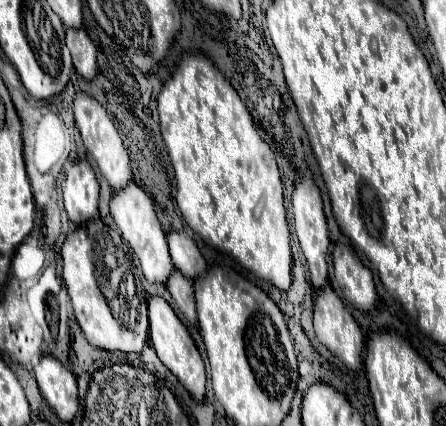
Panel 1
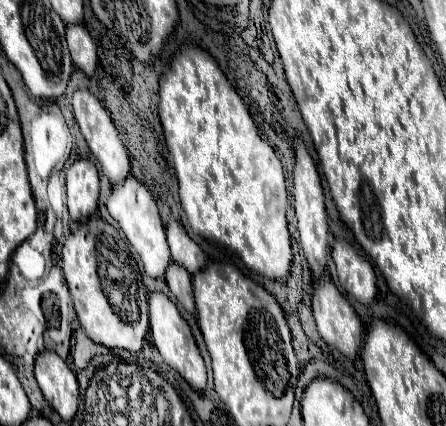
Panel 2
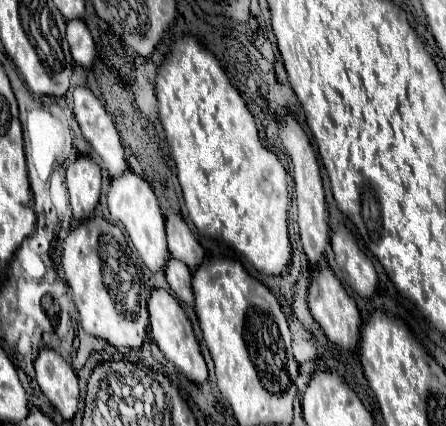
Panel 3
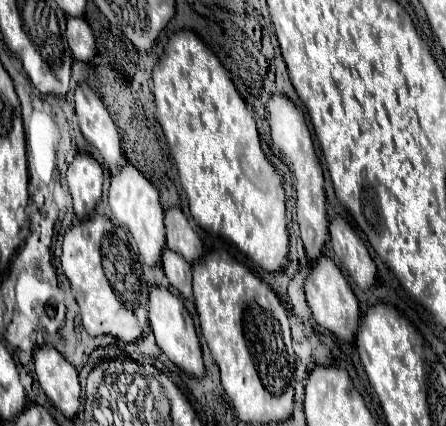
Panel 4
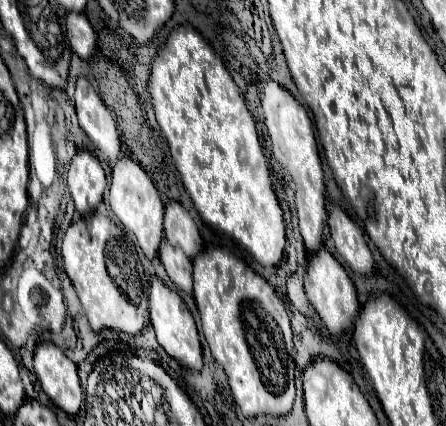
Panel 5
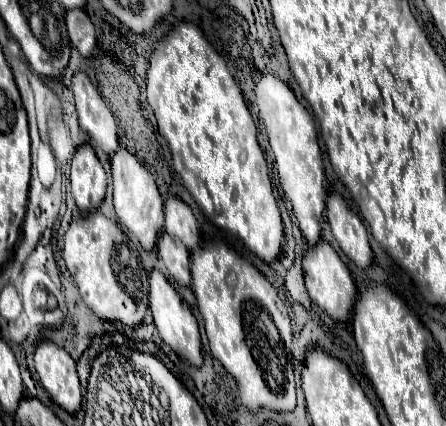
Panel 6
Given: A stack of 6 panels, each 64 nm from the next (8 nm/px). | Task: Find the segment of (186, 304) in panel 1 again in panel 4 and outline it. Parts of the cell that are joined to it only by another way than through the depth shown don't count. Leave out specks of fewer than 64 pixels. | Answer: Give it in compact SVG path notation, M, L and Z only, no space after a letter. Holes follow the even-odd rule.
M164 250L162 268L168 282L182 294L182 298L192 298L192 264L188 264L176 252Z

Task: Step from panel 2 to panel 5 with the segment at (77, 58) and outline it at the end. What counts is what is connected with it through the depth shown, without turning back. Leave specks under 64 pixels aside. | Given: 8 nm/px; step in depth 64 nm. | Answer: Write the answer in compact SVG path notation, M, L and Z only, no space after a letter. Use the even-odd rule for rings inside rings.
M70 12L66 16L66 34L72 46L72 52L78 54L82 60L88 60L96 46L96 34L84 14Z

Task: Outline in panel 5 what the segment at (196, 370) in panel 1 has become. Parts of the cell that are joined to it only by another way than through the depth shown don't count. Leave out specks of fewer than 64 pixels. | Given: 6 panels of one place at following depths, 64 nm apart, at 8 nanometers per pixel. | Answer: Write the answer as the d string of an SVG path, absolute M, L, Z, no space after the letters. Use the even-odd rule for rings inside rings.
M156 276L150 282L150 322L152 322L154 330L156 330L158 344L166 350L168 356L178 360L184 368L202 370L202 348L200 348L194 318L188 312L188 308L184 306L182 298L174 290L164 286L164 282L160 278L156 278Z

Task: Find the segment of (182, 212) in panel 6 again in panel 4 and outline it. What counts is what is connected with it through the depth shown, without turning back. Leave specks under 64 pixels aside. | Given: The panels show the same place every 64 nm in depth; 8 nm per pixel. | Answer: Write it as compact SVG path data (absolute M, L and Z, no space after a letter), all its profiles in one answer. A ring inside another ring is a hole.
M178 206L166 212L166 234L168 234L168 248L178 252L186 262L194 264L200 260L204 246L194 228L190 226L188 218L182 214Z

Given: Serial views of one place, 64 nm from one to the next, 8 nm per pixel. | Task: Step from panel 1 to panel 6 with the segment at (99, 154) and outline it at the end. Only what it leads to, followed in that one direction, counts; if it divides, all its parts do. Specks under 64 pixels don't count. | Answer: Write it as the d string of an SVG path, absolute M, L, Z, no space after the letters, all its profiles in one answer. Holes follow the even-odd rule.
M76 72L72 78L76 112L80 120L80 128L110 156L116 152L118 130L110 108L104 104L96 86L84 72Z

